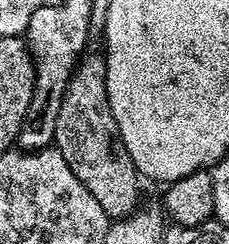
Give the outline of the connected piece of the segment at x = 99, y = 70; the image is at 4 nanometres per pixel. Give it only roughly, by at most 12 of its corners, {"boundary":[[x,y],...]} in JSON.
{"boundary":[[83,53],[53,145],[112,220],[140,175],[108,104],[106,59]]}

